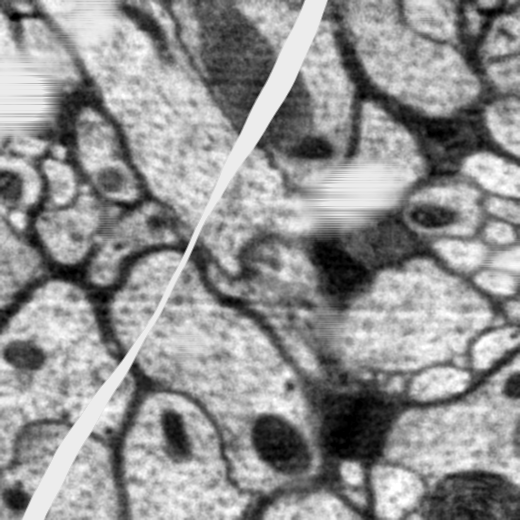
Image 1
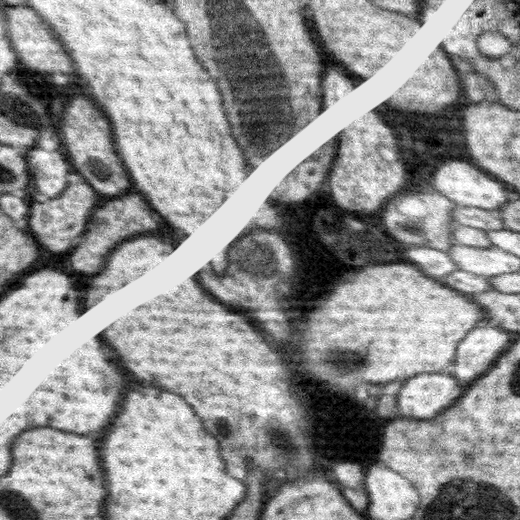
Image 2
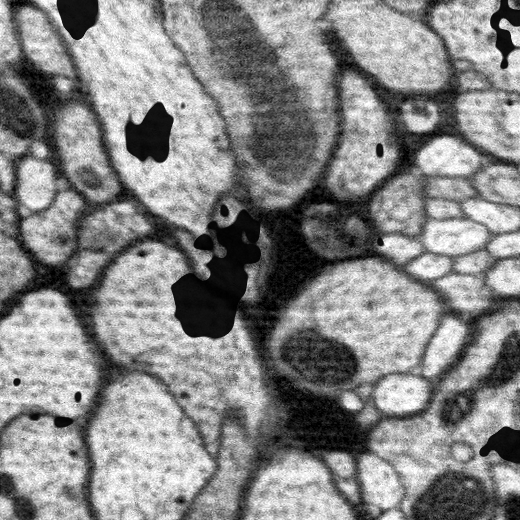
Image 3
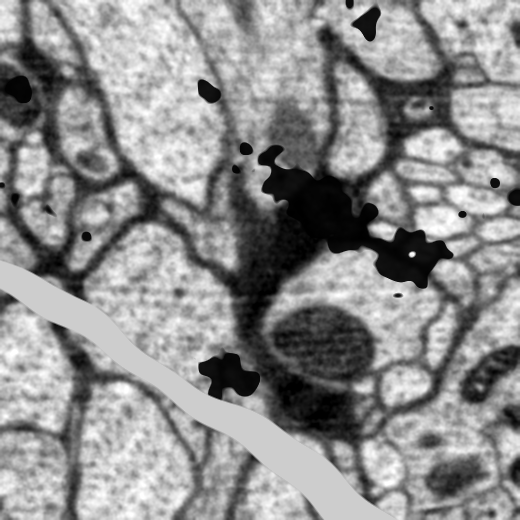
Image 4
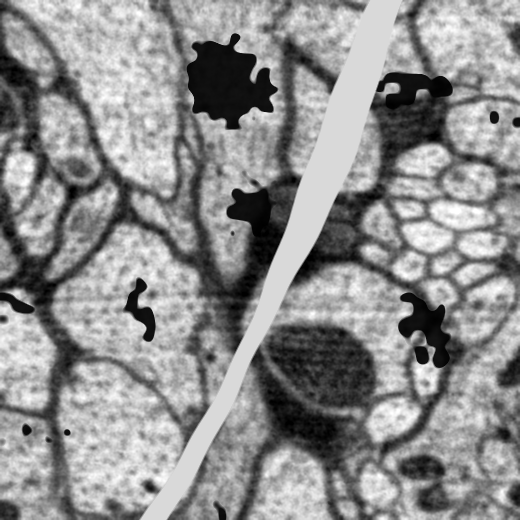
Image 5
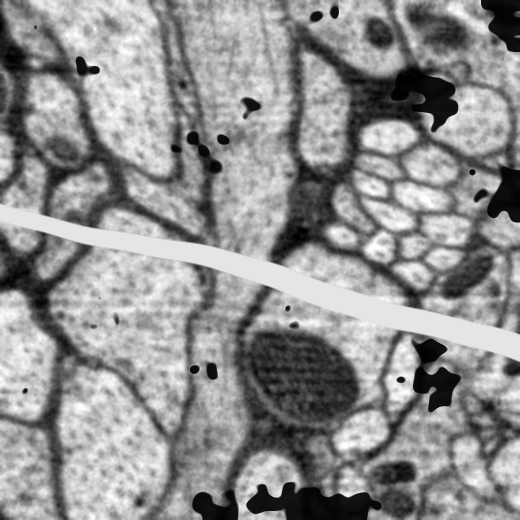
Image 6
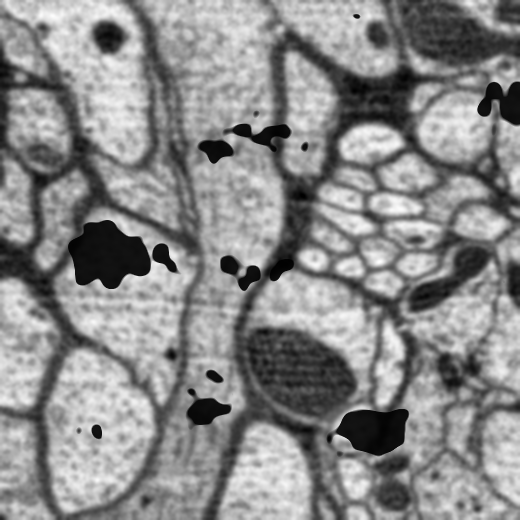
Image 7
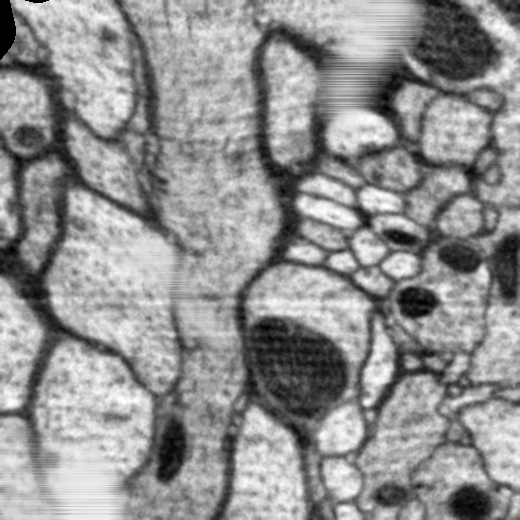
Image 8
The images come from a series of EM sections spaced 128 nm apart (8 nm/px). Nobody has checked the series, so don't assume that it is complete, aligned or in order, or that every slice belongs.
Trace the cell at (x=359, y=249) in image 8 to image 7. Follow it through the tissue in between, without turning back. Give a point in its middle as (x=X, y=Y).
(x=380, y=254)

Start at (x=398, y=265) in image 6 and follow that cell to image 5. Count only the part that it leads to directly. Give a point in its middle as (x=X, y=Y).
(x=441, y=292)

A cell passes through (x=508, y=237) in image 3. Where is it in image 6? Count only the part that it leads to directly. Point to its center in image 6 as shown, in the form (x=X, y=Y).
(x=445, y=230)

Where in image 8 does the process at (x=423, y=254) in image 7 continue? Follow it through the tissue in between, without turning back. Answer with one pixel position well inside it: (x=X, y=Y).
(x=400, y=265)

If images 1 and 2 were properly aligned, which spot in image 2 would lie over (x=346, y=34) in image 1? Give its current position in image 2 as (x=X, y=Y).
(x=318, y=11)

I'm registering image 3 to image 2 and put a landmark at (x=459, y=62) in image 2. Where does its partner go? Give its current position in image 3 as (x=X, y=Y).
(x=462, y=54)

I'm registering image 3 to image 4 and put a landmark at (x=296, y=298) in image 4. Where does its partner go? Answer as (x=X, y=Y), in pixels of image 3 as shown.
(x=285, y=316)

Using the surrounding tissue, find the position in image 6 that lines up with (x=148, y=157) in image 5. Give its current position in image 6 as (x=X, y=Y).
(x=161, y=156)

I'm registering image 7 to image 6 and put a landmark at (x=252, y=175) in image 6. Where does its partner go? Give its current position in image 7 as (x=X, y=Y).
(x=246, y=187)

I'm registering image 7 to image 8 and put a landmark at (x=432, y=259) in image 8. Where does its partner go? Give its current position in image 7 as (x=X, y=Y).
(x=432, y=253)

